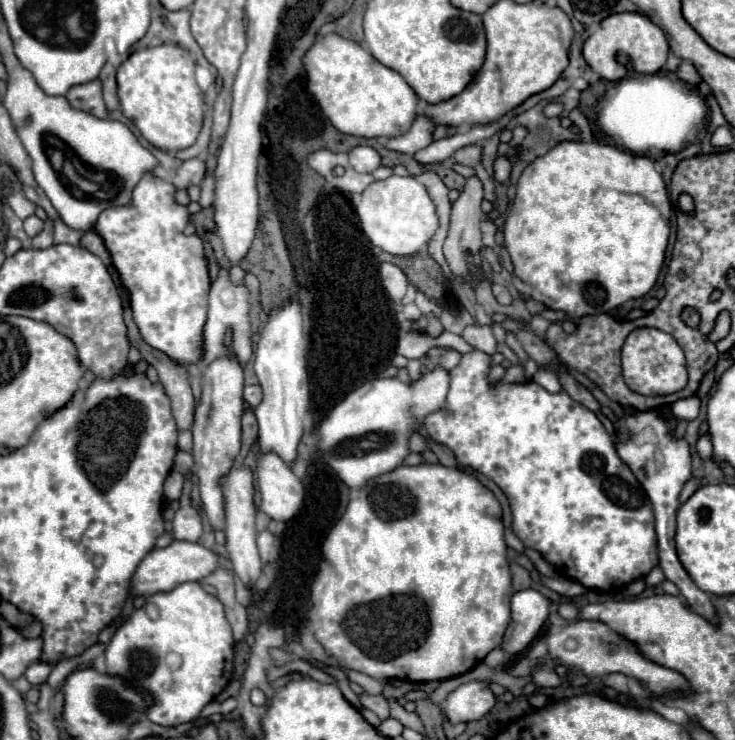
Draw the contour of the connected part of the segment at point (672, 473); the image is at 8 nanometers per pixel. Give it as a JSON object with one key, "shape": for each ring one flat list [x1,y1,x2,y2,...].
{"shape":[[646,410,646,412,634,412,628,418,618,418,614,422,614,444,616,452,622,458,622,462,632,470,632,474,638,478,642,488,646,490,654,514,656,514,656,534,658,534,658,550,660,550,660,568,664,570,664,576,672,580,678,588,680,594,686,598,690,608,704,616,710,622,716,620,716,610,706,592,702,592,694,580,688,576,684,566,678,560,676,554,676,512,680,508,680,492,684,484,692,478,692,456,690,456,690,444,684,438,676,438,674,432,668,428,666,420,656,412,656,410]]}

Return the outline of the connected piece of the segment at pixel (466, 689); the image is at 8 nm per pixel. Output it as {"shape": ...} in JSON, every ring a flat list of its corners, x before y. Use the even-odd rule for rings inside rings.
{"shape":[[472,680,472,682,458,686,442,702,442,712,452,724,480,720,494,708,494,704,498,700,500,700,500,696,496,696,486,682]]}

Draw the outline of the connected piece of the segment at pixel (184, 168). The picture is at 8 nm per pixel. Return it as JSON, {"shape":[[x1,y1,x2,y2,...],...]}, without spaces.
{"shape":[[192,158,192,160,186,160,178,168,176,176,172,178,172,184,176,188,188,188,192,184,200,184,204,174,206,174,206,162,204,162,204,158]]}

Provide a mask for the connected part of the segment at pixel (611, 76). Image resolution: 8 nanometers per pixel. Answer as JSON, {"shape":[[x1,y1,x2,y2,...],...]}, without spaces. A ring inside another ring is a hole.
{"shape":[[622,12,604,18,604,22,594,28,590,38,584,44,584,58,590,68,606,80,620,80,628,74,628,70,640,74,656,74,668,58,670,46,660,26,650,22,644,14,638,12]]}

